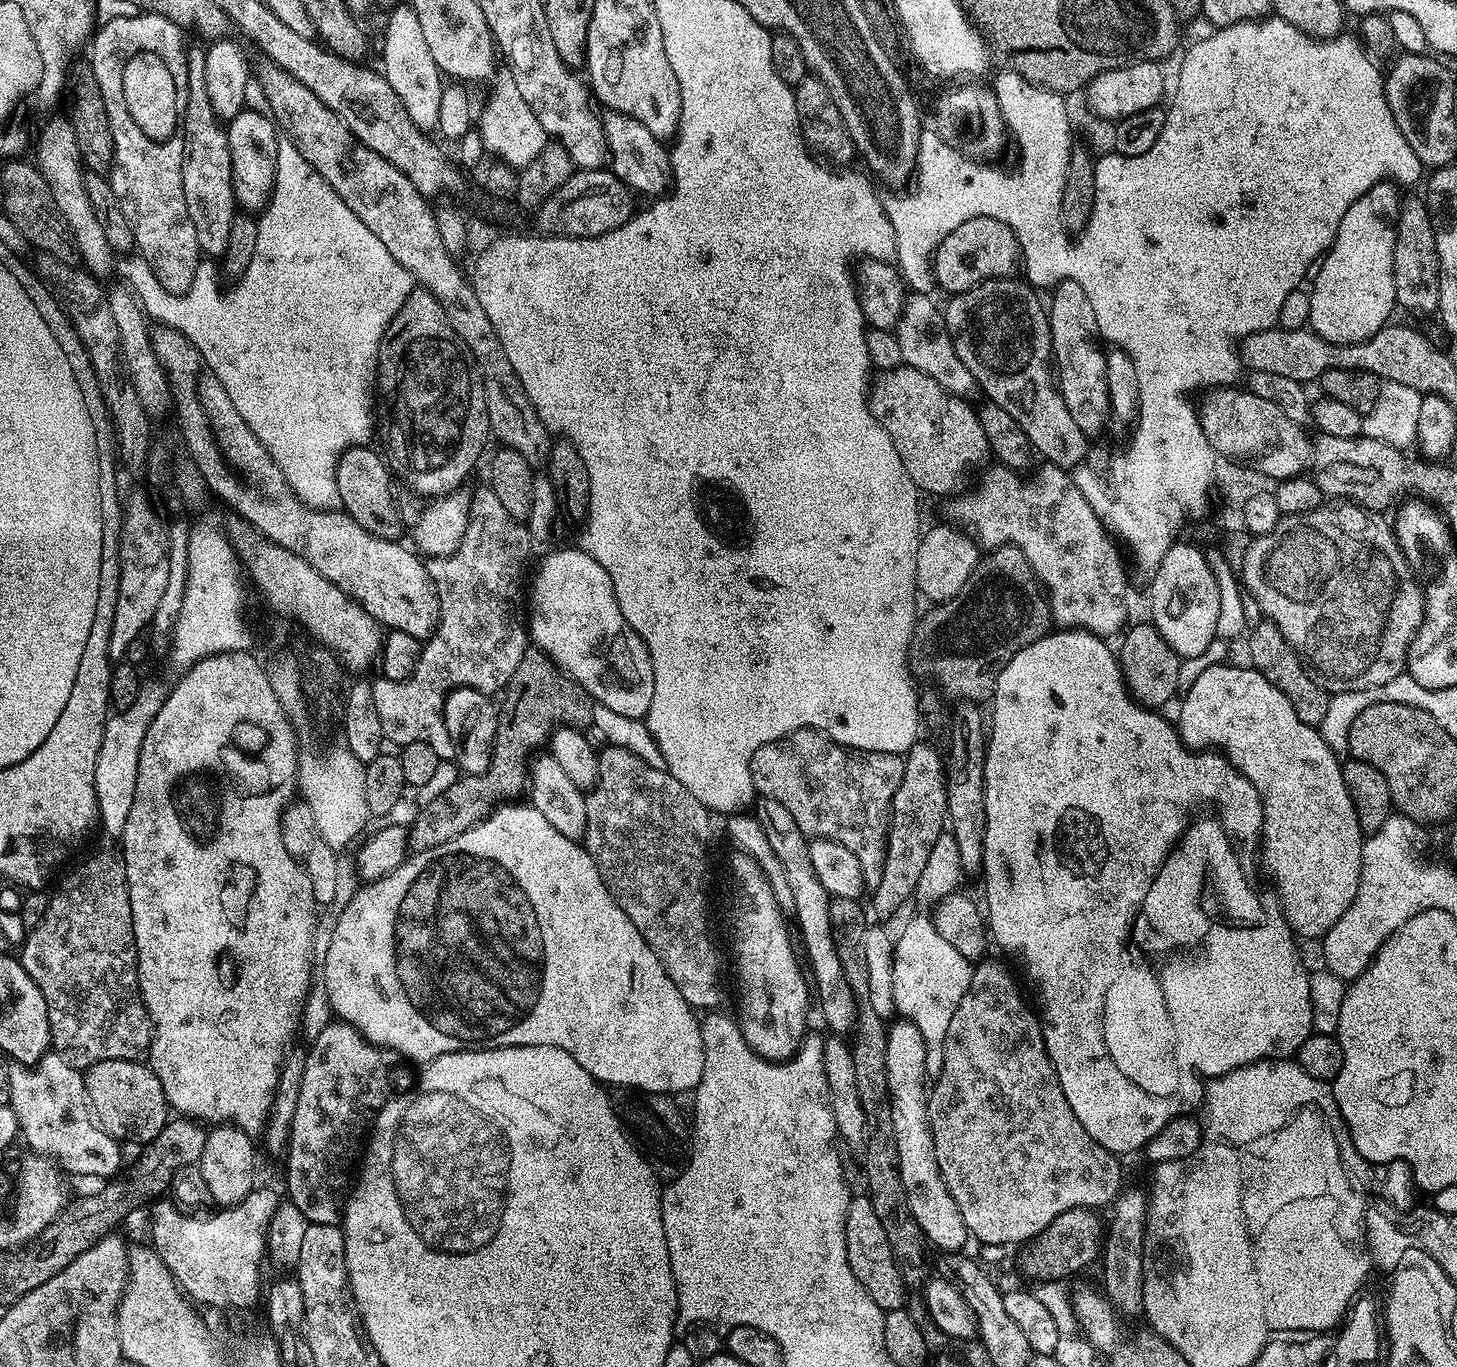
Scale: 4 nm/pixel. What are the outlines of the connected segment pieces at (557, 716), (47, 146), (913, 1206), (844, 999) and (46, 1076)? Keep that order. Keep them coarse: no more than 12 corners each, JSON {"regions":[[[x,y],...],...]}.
{"regions":[[[528,647],[503,689],[492,761],[419,805],[421,852],[458,838],[530,784],[528,752],[584,730],[594,701]],[[71,122],[45,130],[38,167],[83,267],[118,268],[87,192]],[[888,1029],[886,1070],[906,1202],[933,1249],[969,1243],[928,1121],[922,1030]],[[760,796],[754,815],[786,870],[820,1016],[855,1029],[861,1005],[838,956],[832,900],[794,814]],[[54,1050],[9,1067],[10,1107],[35,1155],[76,1176],[121,1171],[81,1069]]]}

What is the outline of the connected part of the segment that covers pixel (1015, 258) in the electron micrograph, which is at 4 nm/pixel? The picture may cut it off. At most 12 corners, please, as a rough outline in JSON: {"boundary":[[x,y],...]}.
{"boundary":[[970,218],[938,246],[948,294],[1013,275],[1021,250],[998,218]]}

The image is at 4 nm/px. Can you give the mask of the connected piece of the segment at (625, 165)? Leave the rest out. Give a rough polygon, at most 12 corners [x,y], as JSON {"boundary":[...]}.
{"boundary":[[609,111],[611,172],[651,198],[674,184],[661,137]]}

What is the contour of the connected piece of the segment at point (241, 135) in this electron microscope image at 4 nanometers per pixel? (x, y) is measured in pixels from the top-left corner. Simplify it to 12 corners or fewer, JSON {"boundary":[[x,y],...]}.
{"boundary":[[271,115],[226,124],[237,205],[263,212],[282,147]]}

